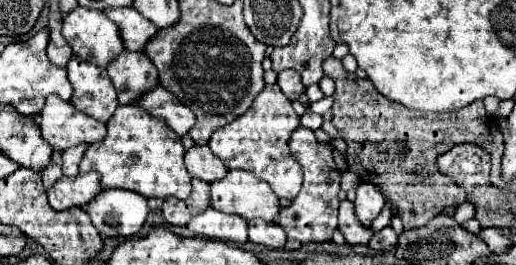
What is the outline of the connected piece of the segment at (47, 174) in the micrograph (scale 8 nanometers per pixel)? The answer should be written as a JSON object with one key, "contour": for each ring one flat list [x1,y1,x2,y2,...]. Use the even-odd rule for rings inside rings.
{"contour":[[54,151,54,153,52,153,52,161,48,163,48,167,44,167,44,169,40,171,40,177,42,177,46,189,48,189,50,185,54,185,54,181,56,181,58,177,62,177,62,151]]}

